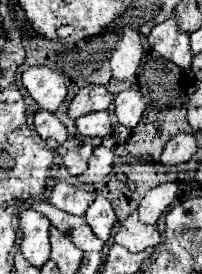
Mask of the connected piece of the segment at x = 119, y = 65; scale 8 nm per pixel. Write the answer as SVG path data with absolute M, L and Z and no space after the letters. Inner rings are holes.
M125 28L121 44L111 56L113 78L119 80L119 82L125 82L125 80L133 78L133 74L137 72L137 68L141 64L141 56L143 56L141 36L135 34L131 28Z

